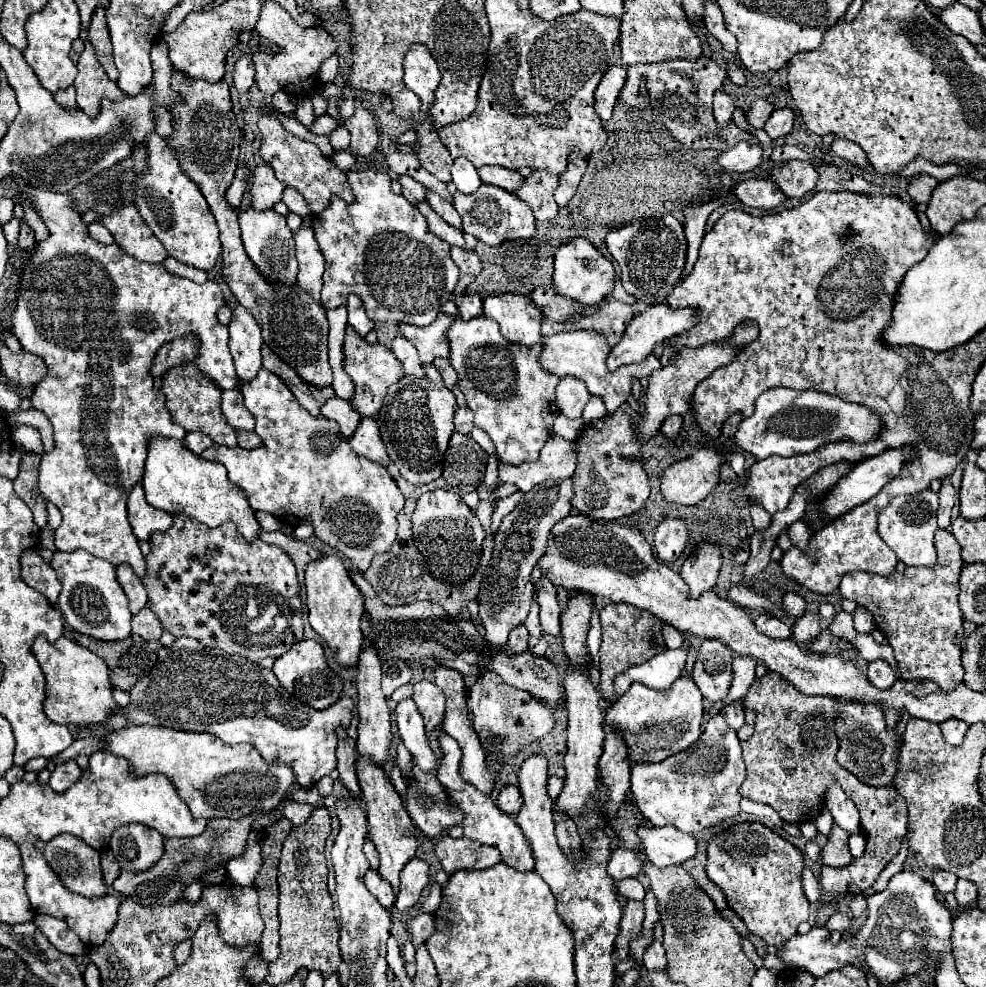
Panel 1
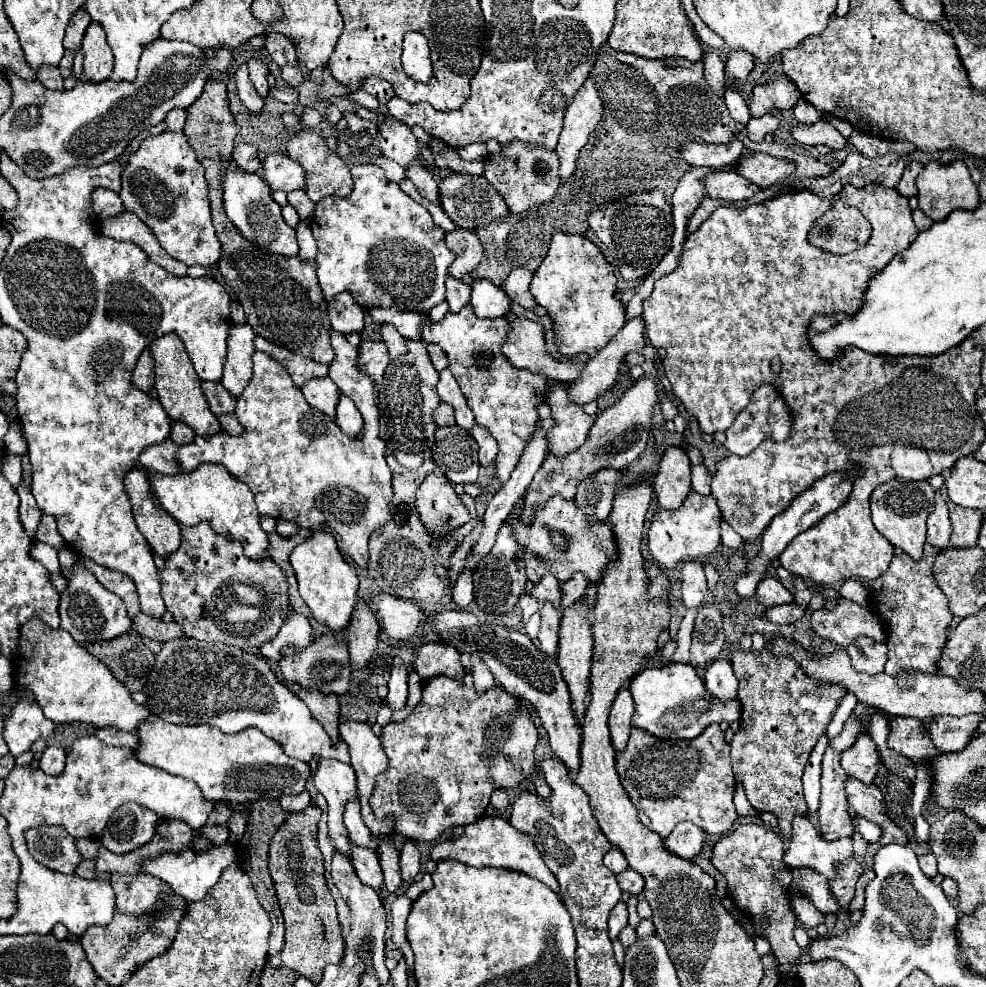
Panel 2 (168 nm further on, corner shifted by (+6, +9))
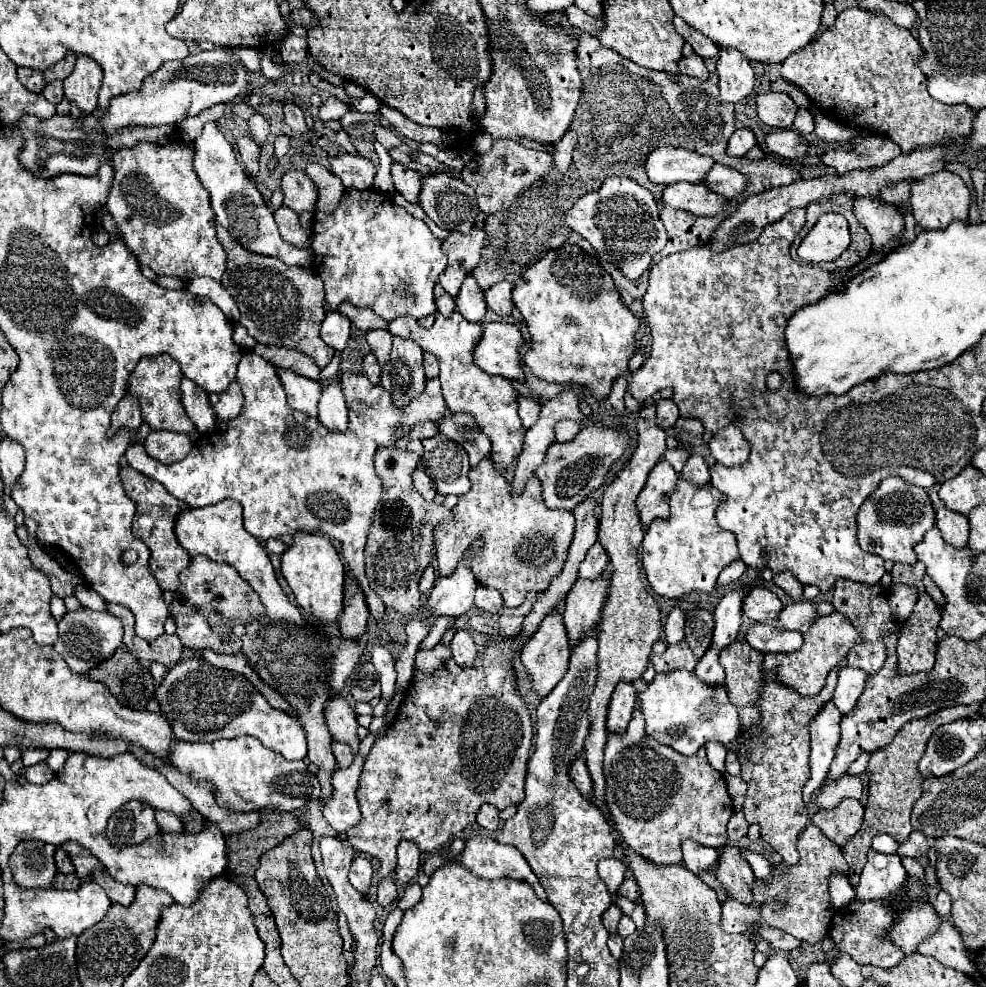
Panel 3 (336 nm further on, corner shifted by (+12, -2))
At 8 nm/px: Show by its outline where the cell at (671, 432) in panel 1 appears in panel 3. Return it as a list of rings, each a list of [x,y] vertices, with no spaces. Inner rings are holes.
[[[659,399],[659,401],[655,403],[655,407],[657,407],[657,425],[659,425],[661,429],[669,431],[669,429],[675,425],[675,421],[679,419],[679,409],[677,409],[677,405],[675,405],[671,399]]]

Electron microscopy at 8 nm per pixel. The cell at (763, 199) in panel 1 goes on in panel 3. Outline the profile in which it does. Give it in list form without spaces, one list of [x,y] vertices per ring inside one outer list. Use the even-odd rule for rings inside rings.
[[[705,183],[669,185],[663,191],[663,201],[675,209],[683,209],[693,215],[717,215],[729,209],[729,199],[711,191]]]

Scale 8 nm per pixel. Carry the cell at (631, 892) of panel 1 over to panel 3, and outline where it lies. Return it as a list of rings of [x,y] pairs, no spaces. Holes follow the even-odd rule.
[[[627,877],[623,883],[621,883],[621,887],[619,887],[619,891],[617,891],[621,897],[627,897],[627,899],[631,899],[631,901],[635,901],[637,897],[639,897],[639,889],[637,889],[637,883],[635,883],[635,879],[633,877]]]

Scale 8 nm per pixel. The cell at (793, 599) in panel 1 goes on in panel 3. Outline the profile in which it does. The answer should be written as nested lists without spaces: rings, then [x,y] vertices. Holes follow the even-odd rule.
[[[753,587],[743,601],[743,613],[751,621],[759,623],[773,623],[781,609],[783,603],[779,601],[779,597],[765,587]]]

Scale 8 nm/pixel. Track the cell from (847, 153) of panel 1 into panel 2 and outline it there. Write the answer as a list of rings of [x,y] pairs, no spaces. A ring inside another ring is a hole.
[[[819,120],[811,126],[807,124],[797,124],[791,130],[791,136],[801,142],[801,144],[809,144],[809,146],[817,146],[817,144],[825,144],[829,148],[845,148],[847,140],[827,122]]]

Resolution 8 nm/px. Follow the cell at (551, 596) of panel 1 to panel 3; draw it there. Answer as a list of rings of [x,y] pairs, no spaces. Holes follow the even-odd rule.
[[[557,613],[547,615],[541,621],[541,625],[537,627],[537,631],[531,635],[531,639],[525,643],[525,647],[521,649],[521,661],[531,675],[531,683],[533,683],[533,689],[537,691],[537,695],[545,697],[563,679],[563,675],[567,673],[569,657],[571,657],[571,649],[567,643],[567,629],[563,625],[561,615],[557,615]]]

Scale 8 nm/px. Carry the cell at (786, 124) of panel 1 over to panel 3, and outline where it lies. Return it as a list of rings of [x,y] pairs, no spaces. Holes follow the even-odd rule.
[[[737,129],[731,135],[731,139],[729,139],[727,153],[731,153],[733,157],[743,157],[755,145],[757,145],[757,137],[755,137],[753,131],[749,131],[749,129]]]

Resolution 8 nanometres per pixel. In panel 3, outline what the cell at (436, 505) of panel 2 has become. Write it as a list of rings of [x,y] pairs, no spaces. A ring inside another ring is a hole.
[[[419,469],[413,473],[413,479],[415,479],[415,489],[419,491],[419,495],[421,495],[425,501],[433,501],[435,495],[437,495],[435,483],[433,483],[423,471],[419,471]]]

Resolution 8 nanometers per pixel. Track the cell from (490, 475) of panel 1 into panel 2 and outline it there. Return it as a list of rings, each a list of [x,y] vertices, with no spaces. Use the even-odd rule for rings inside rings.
[[[475,424],[469,432],[477,440],[477,444],[479,444],[479,462],[481,462],[481,466],[485,466],[485,468],[491,466],[495,456],[497,456],[497,440],[493,440],[489,430],[485,430],[479,424]]]

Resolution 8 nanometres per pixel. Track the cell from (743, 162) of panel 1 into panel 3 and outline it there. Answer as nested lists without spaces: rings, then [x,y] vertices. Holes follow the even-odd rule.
[[[657,147],[645,161],[649,179],[659,185],[673,185],[679,181],[687,183],[705,181],[713,165],[715,161],[711,157],[699,155],[697,151],[675,149],[675,147],[665,149]]]

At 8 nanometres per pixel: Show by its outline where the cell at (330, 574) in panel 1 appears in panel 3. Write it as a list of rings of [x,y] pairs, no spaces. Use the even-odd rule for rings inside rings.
[[[295,533],[295,541],[281,557],[281,573],[295,595],[297,605],[323,623],[333,623],[343,611],[343,579],[345,567],[325,535]]]

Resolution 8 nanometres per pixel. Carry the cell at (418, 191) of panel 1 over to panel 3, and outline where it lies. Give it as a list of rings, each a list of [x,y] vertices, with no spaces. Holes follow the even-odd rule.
[[[345,153],[331,159],[331,171],[343,181],[345,187],[373,189],[377,167],[367,157]]]

